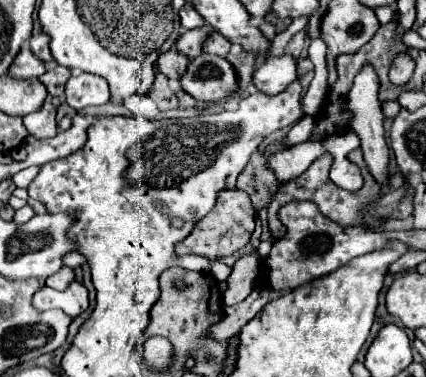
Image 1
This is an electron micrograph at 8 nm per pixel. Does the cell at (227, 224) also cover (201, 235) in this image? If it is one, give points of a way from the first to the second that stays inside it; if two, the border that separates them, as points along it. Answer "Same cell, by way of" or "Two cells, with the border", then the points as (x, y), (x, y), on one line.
Same cell, by way of (219, 229)

